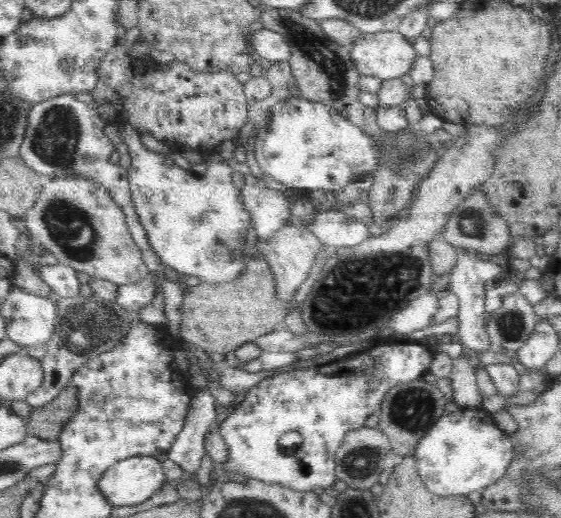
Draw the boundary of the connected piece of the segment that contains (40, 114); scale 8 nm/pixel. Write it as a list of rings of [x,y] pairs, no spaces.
[[[63,94],[63,96],[55,96],[41,104],[33,105],[31,111],[27,112],[27,122],[27,129],[18,155],[29,168],[32,168],[44,179],[82,176],[91,182],[102,184],[113,198],[113,202],[119,206],[119,209],[123,209],[127,228],[142,252],[142,259],[146,263],[149,273],[153,275],[153,285],[157,289],[155,298],[141,308],[135,317],[149,325],[166,325],[167,319],[161,291],[161,283],[165,279],[164,266],[160,264],[159,257],[151,248],[147,231],[143,228],[135,211],[130,195],[128,168],[113,164],[109,160],[109,156],[115,151],[115,146],[104,132],[107,121],[99,116],[96,108],[92,108],[90,104],[81,103],[74,94]]]

